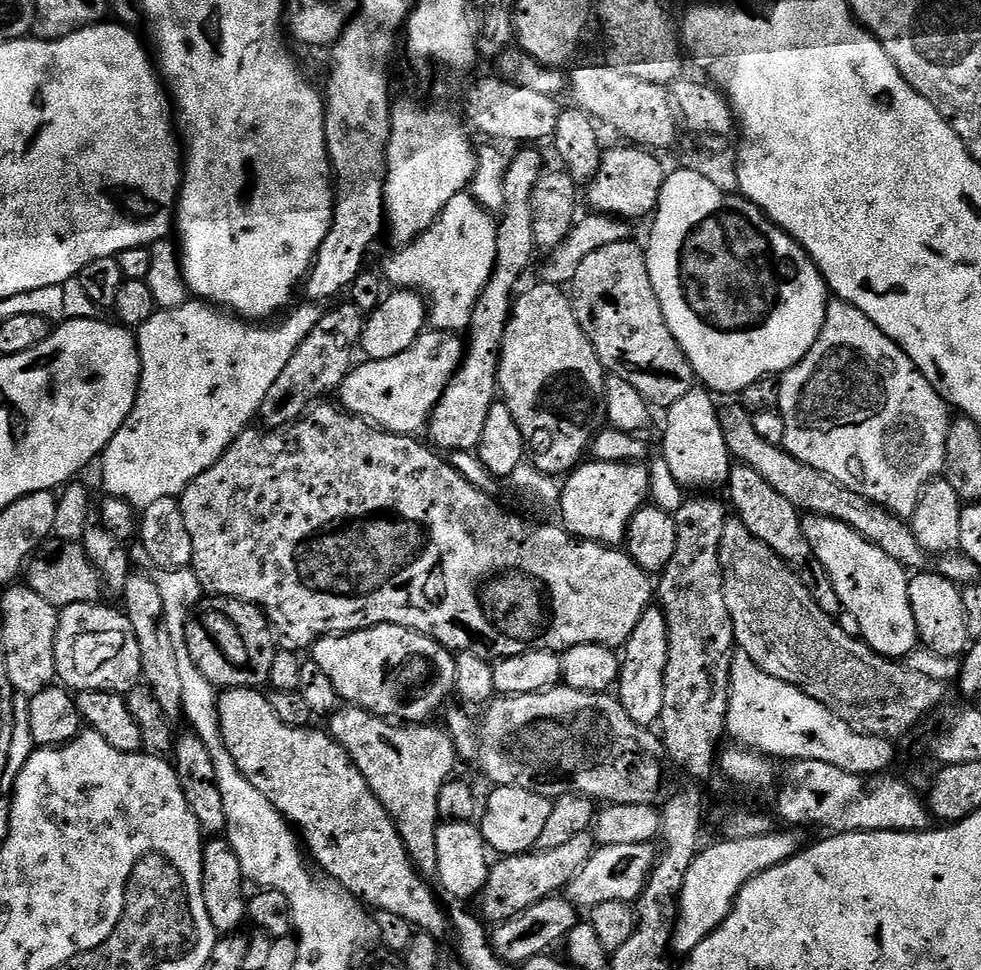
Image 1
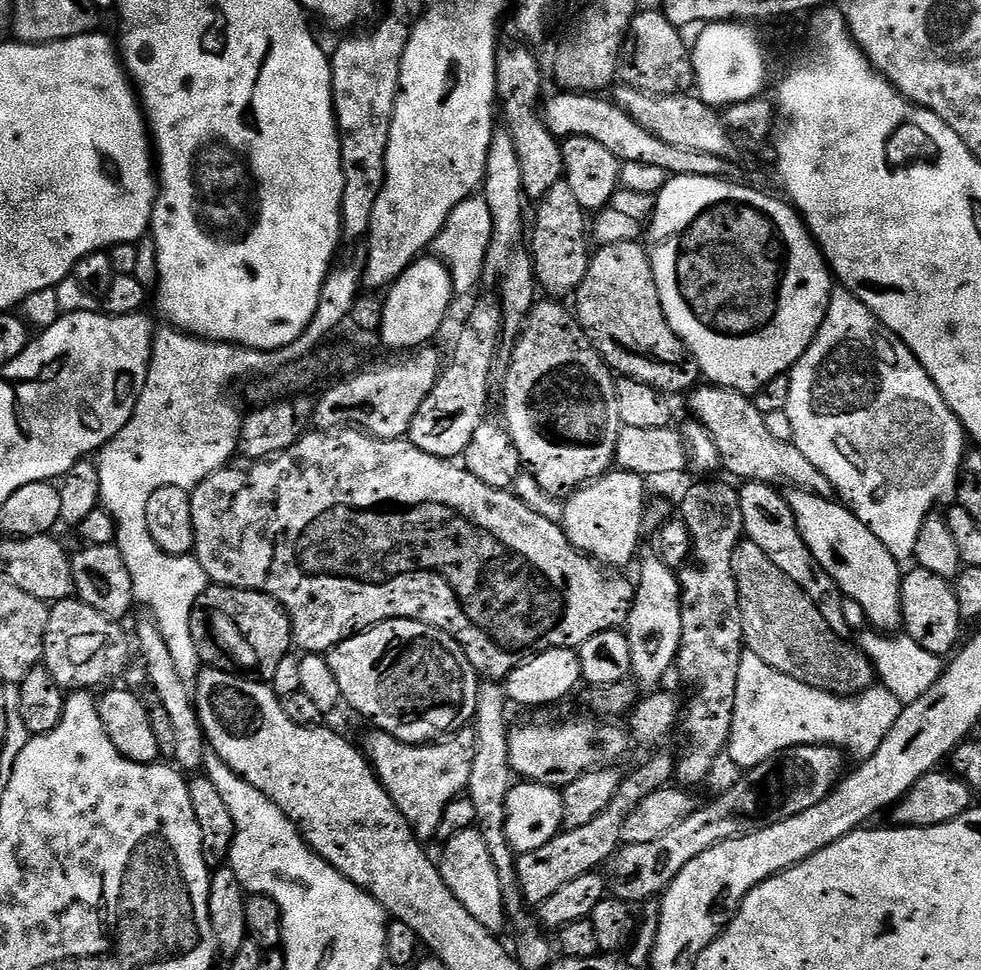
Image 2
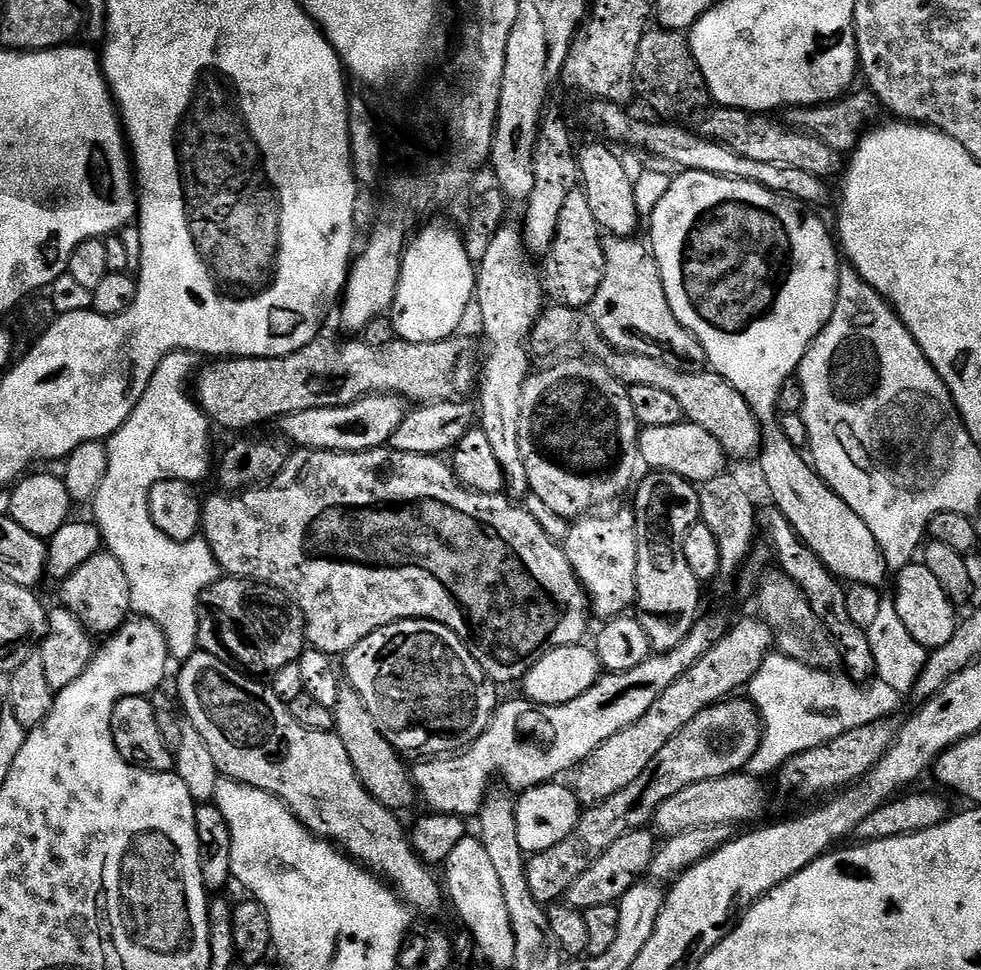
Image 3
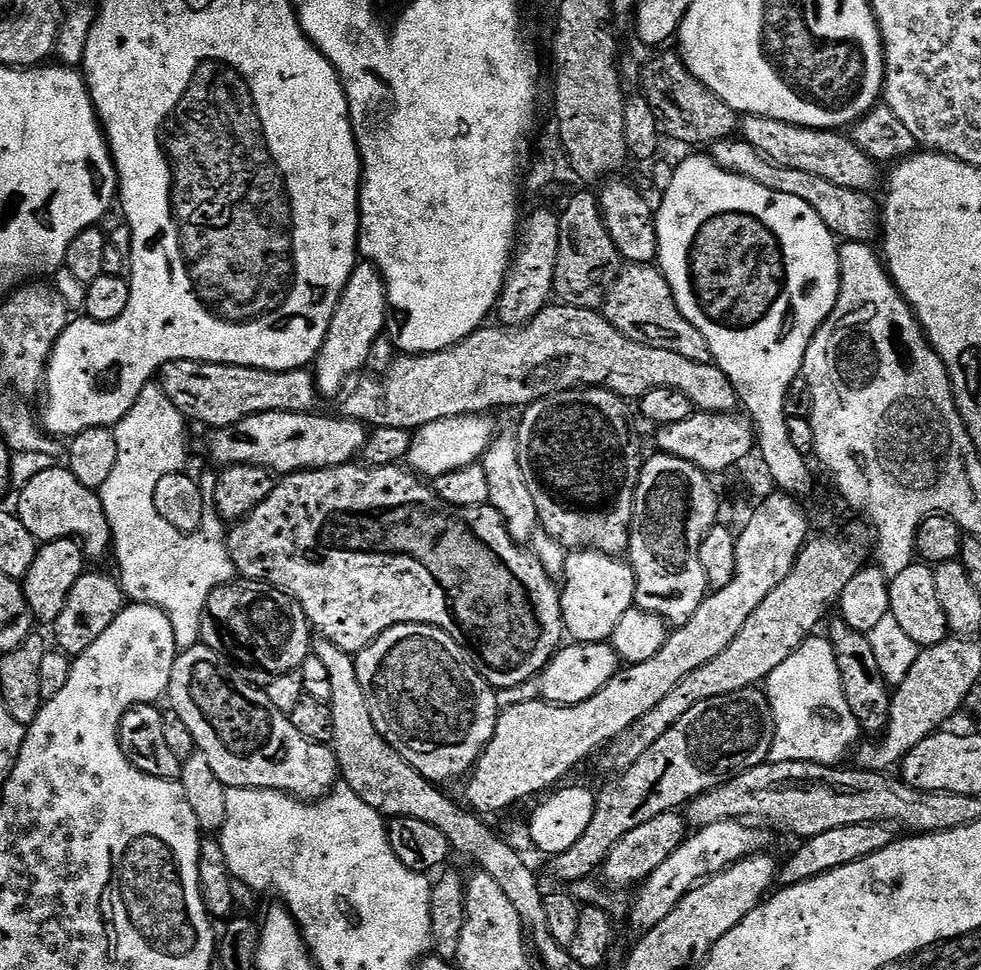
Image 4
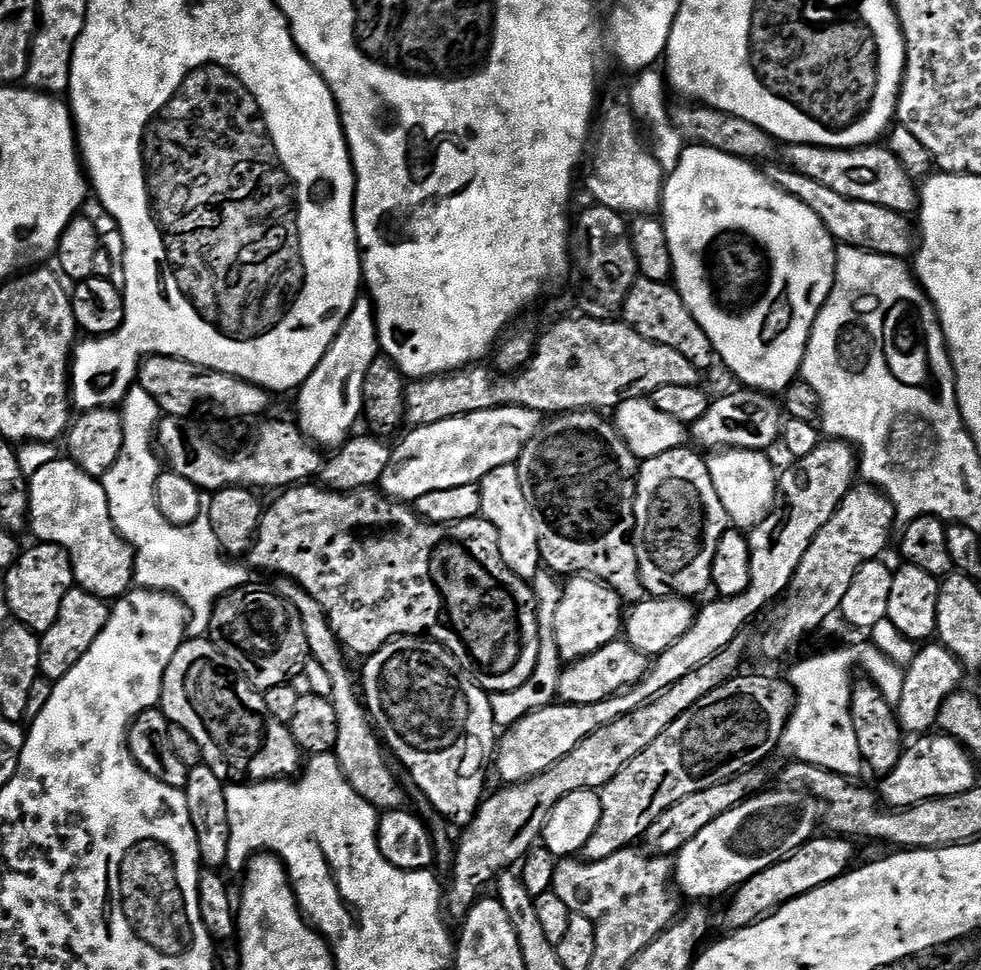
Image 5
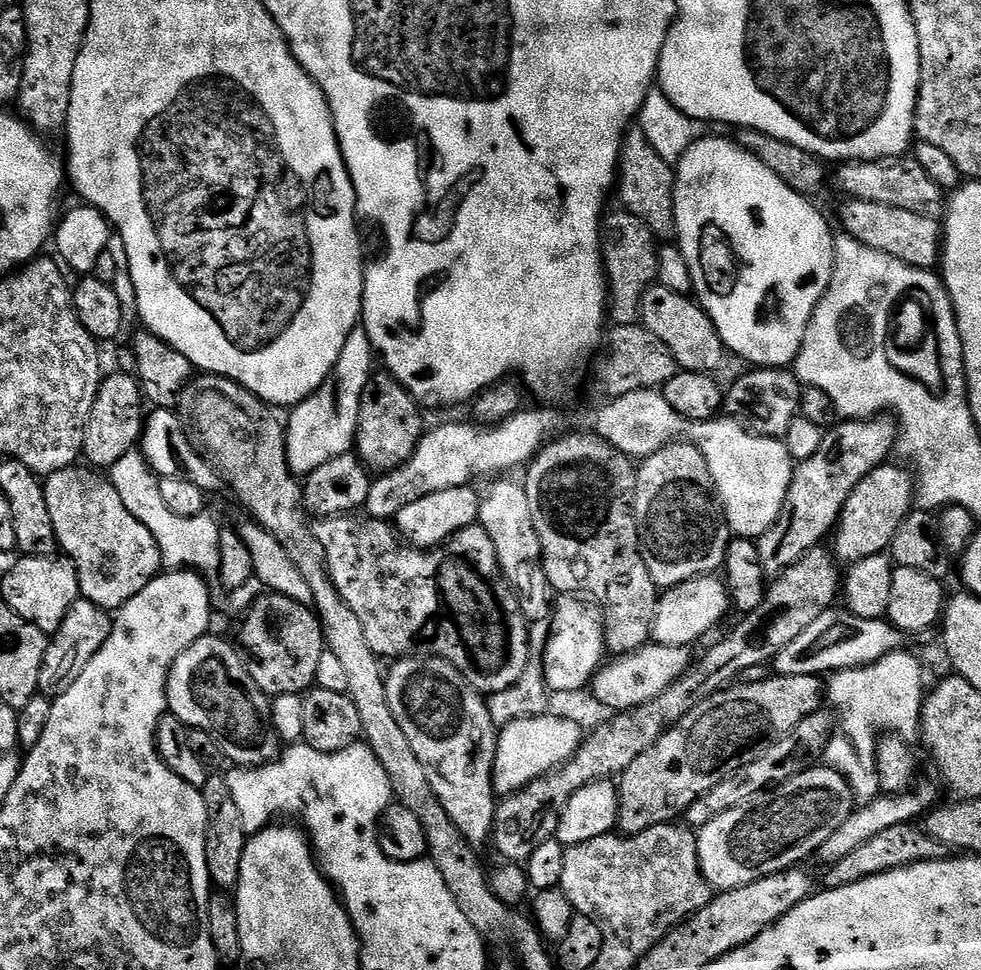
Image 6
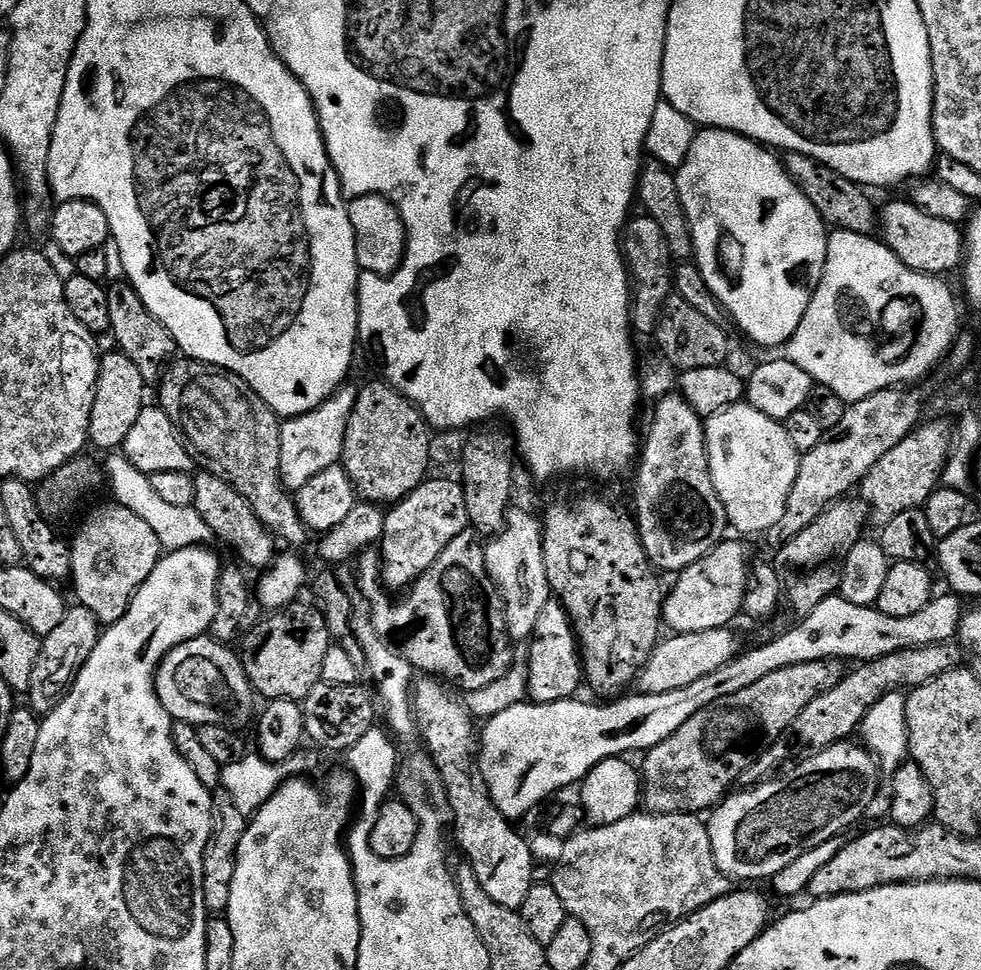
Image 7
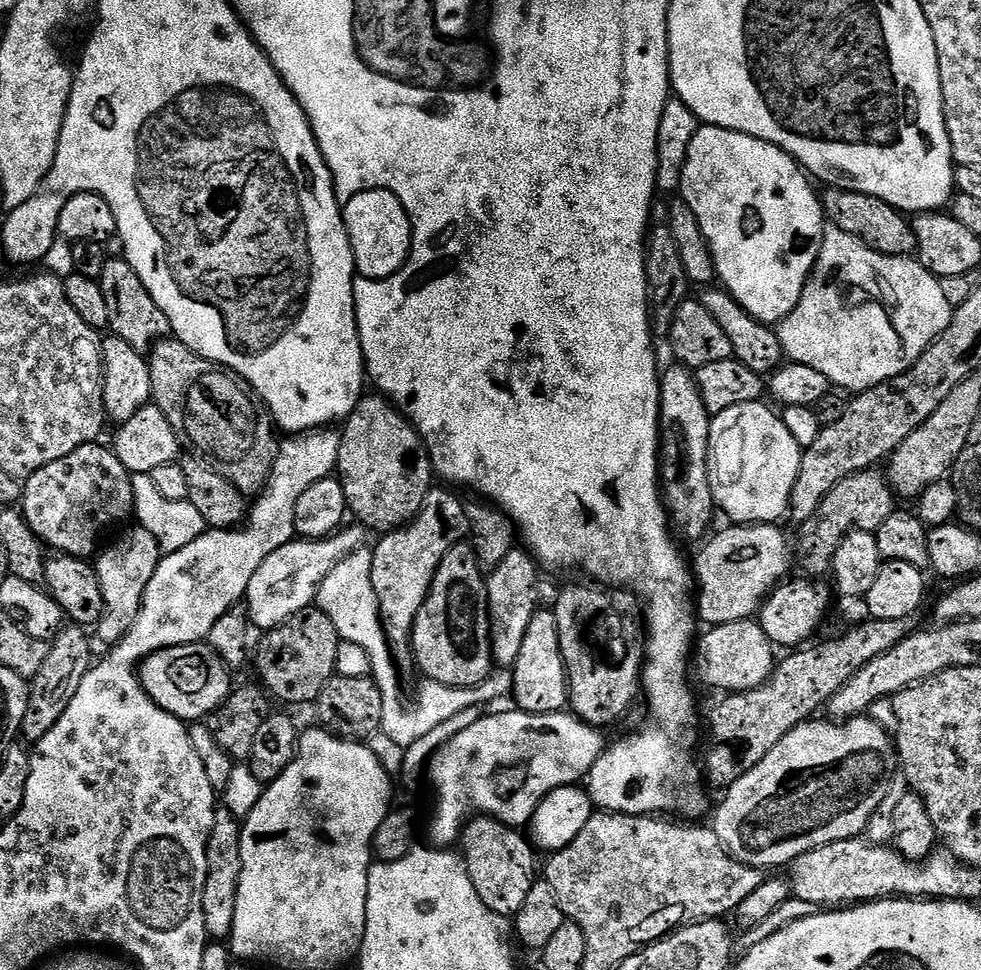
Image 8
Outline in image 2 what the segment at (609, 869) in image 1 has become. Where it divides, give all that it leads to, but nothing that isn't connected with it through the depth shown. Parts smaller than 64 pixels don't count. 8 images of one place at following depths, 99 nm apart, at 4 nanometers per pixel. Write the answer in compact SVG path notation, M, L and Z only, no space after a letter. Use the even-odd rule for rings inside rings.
M803 744L779 752L774 758L743 773L744 780L728 788L717 800L701 803L686 822L678 822L674 830L666 830L654 842L624 844L611 861L610 892L633 906L663 897L674 878L682 874L682 866L694 862L698 854L706 854L710 846L733 840L771 824L794 818L810 806L818 806L845 775L845 753L831 744Z

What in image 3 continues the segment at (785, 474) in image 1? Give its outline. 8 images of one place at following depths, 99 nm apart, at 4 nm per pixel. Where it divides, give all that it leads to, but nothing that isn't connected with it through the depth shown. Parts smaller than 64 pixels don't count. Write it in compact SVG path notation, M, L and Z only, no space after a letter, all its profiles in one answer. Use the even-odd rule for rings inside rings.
M559 306L545 307L540 313L540 320L532 330L531 343L548 352L556 352L559 348L583 350L589 357L595 358L608 367L608 372L614 374L629 388L634 386L654 386L674 394L674 399L682 405L685 421L689 424L702 426L702 430L710 430L718 438L724 450L725 457L744 460L747 456L755 457L762 444L760 423L750 410L746 398L730 382L726 382L718 373L705 370L703 372L683 372L673 364L654 358L647 351L617 352L610 347L596 328L591 315L578 308L562 308Z

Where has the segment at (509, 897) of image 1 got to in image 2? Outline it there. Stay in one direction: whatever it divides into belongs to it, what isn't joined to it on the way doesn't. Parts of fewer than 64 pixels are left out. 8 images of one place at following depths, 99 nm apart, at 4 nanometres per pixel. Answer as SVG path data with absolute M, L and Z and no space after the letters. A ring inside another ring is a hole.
M656 756L653 760L646 761L637 772L632 772L629 776L625 775L621 779L618 794L614 794L610 806L606 806L606 810L602 810L602 814L598 814L598 818L593 818L587 826L578 826L578 830L561 830L553 840L546 842L546 846L538 846L538 850L519 853L516 857L516 877L520 883L520 892L524 895L525 904L538 906L546 902L546 898L551 898L560 887L566 886L566 882L574 882L574 878L582 878L582 874L603 869L621 847L622 826L626 826L626 818L630 818L630 810L634 810L634 806L642 802L646 794L654 794L654 790L665 787L673 776L673 757Z

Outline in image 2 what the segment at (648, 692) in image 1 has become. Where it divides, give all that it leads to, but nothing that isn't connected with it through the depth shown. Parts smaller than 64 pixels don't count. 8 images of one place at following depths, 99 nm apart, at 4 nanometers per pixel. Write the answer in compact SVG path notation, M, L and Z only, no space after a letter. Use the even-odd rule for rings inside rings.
M653 554L640 568L640 584L635 585L632 612L628 615L626 635L630 642L631 675L637 685L652 690L669 671L673 671L676 655L682 642L682 606L680 605L680 577L673 565Z

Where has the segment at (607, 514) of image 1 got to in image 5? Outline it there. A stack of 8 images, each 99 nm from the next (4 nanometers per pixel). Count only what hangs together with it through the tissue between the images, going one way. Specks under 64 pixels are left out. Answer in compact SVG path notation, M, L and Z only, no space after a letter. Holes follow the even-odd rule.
M581 575L571 577L563 587L562 602L555 615L554 633L558 654L564 662L586 658L594 654L594 650L602 650L602 646L618 639L622 632L622 601L613 588L593 577Z

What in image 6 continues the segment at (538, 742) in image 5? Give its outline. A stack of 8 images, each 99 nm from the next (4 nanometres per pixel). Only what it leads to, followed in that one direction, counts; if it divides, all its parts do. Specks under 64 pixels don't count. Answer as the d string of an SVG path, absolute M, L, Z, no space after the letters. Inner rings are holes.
M877 414L867 420L844 420L823 433L818 450L795 465L786 502L774 526L758 537L756 554L765 573L785 572L809 549L817 547L827 532L829 535L835 529L854 486L893 455L897 431L897 421L891 415Z

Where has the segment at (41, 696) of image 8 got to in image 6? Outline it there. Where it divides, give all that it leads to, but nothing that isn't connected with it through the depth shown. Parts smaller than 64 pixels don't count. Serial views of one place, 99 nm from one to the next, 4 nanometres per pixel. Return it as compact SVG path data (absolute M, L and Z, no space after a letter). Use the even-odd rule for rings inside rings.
M83 598L70 606L66 618L62 618L62 626L57 632L51 633L46 652L42 658L41 669L38 670L38 689L44 694L56 694L72 683L74 674L98 654L104 640L112 633L113 617L94 602Z

